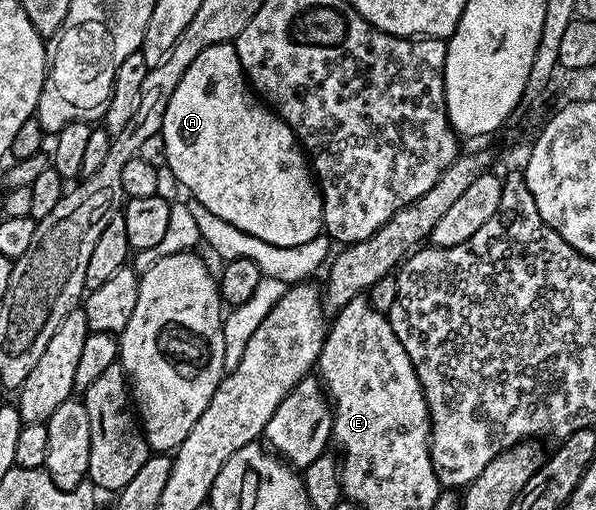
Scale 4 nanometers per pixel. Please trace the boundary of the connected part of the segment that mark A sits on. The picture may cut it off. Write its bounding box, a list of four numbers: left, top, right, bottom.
[160,42,324,246]

